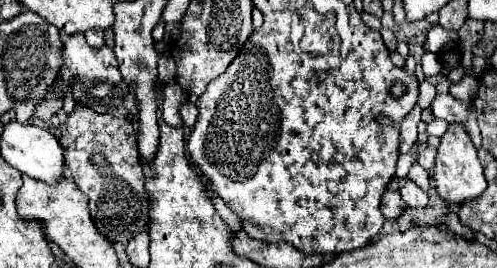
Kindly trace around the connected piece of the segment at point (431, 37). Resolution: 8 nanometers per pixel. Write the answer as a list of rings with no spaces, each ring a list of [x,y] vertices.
[[[437,24],[428,30],[426,40],[424,42],[424,49],[426,51],[438,53],[438,49],[440,49],[440,47],[444,47],[444,45],[456,45],[458,39],[457,32],[447,32]]]

